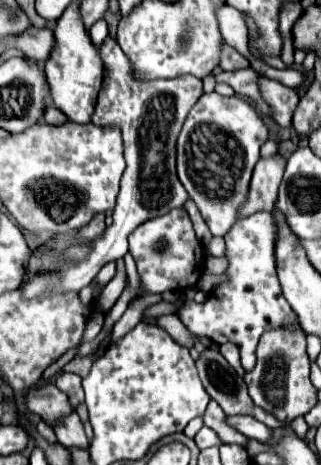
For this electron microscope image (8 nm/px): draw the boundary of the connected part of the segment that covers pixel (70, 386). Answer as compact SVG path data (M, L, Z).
M62 372L56 378L56 386L70 398L70 404L76 408L84 402L84 390L82 390L82 378L78 374L66 374Z

